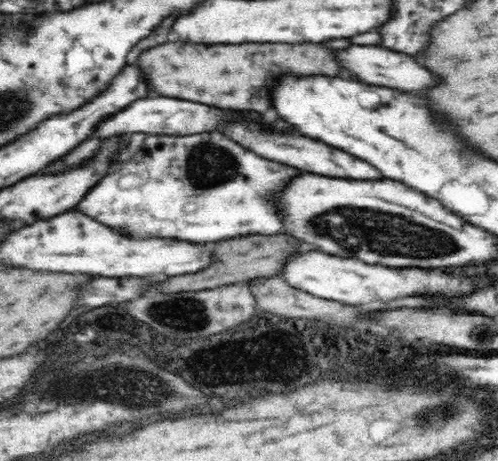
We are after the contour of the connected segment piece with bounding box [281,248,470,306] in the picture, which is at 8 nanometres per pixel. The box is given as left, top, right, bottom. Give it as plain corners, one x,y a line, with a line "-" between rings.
295,248
291,254
281,270
282,278
290,286
350,306
368,304
374,300
390,302
394,298
408,298
410,294
418,294
418,290
446,290
448,294
462,294
462,290
470,290
470,282
462,282
462,278
446,278
446,274
436,270
426,274
418,268
396,270
388,266
370,266
364,262
354,262
354,258
338,258
332,254
324,254
316,248

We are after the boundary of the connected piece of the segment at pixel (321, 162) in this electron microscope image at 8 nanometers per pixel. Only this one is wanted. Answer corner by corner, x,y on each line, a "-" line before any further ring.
240,112
240,118
232,120
232,124
226,124
222,128
222,132
230,140
234,140
236,144
240,144
240,146
259,157
300,168
304,172
326,174
326,176
334,176
334,178
382,178
382,174
374,166
370,166
368,162
364,162
360,158
354,158
352,154
346,154
344,150
326,146
324,142
312,140
312,138
306,138
306,136
276,134
270,128
266,128
264,124
256,124
256,120
262,120
262,116
258,112

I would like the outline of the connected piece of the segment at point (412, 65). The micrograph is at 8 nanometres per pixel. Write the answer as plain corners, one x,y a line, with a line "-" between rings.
350,46
346,50
334,50
334,56
346,70
350,70
350,74
368,84
390,86
404,92
422,90
422,86
430,86
430,74
426,74
426,70
422,70
422,66
418,66
412,56
402,52
394,52
380,46

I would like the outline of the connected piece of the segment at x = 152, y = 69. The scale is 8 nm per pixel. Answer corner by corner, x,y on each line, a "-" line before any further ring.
168,42
150,48
140,54
138,66
146,76
150,92
168,98
192,100
224,110
258,110
270,108
266,98
266,78
270,74
282,74
282,70
294,70
294,74
340,74
330,58
330,50
320,44
190,44
190,42

